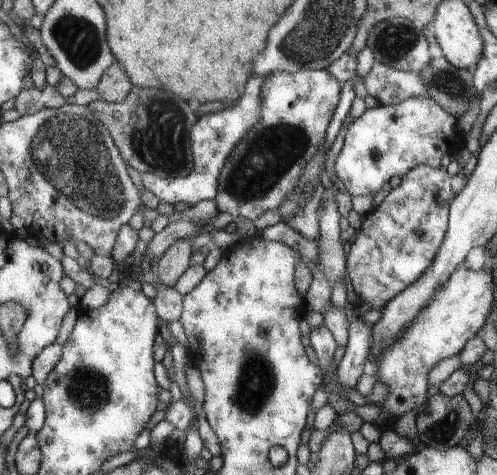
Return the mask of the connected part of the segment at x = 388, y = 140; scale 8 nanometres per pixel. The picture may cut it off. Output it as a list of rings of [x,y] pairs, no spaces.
[[[412,96],[396,105],[378,105],[366,112],[344,133],[338,146],[334,168],[336,176],[354,196],[374,198],[394,176],[403,177],[416,166],[442,167],[446,156],[452,158],[466,149],[466,135],[456,128],[459,118],[445,115],[444,110],[429,97]]]

